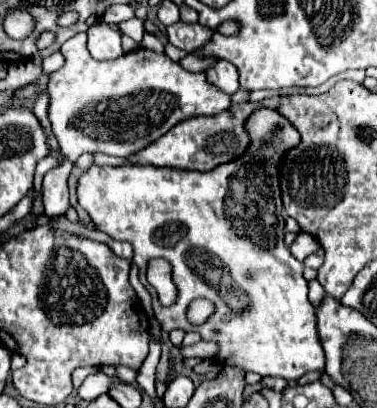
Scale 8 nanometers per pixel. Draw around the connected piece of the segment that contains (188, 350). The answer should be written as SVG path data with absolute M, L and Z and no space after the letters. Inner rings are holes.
M204 340L192 346L183 347L182 345L178 345L178 349L185 358L198 357L201 359L213 359L217 353L216 344Z

